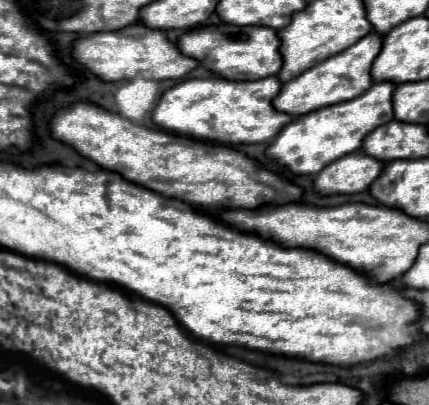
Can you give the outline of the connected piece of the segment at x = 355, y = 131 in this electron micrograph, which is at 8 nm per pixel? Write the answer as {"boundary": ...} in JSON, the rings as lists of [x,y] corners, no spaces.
{"boundary":[[[374,82],[370,90],[354,100],[334,104],[330,108],[320,108],[318,112],[310,112],[306,116],[298,116],[278,134],[274,144],[270,144],[270,148],[266,150],[268,158],[272,158],[280,166],[286,166],[294,174],[318,174],[322,168],[342,158],[344,154],[360,150],[362,140],[374,128],[394,120],[394,90],[394,82]]]}

